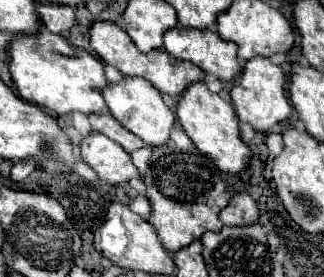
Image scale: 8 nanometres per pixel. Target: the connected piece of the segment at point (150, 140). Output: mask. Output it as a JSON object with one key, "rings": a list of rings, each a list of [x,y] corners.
{"rings":[[[127,76],[121,82],[115,84],[107,84],[101,90],[109,112],[125,126],[129,128],[133,134],[137,134],[143,142],[157,146],[157,144],[165,144],[169,140],[169,130],[175,122],[175,114],[169,110],[169,106],[163,104],[159,92],[143,78],[137,76]]]}

